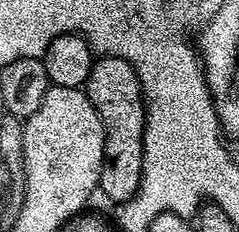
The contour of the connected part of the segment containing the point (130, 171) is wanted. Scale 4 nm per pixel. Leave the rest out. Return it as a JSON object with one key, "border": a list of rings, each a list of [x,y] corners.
{"border":[[[97,57],[90,68],[88,81],[82,87],[90,104],[94,104],[94,112],[102,120],[104,129],[104,155],[102,156],[102,172],[100,173],[99,193],[105,194],[115,204],[129,202],[138,192],[142,180],[142,140],[144,139],[144,93],[140,87],[134,68],[121,58]]]}

